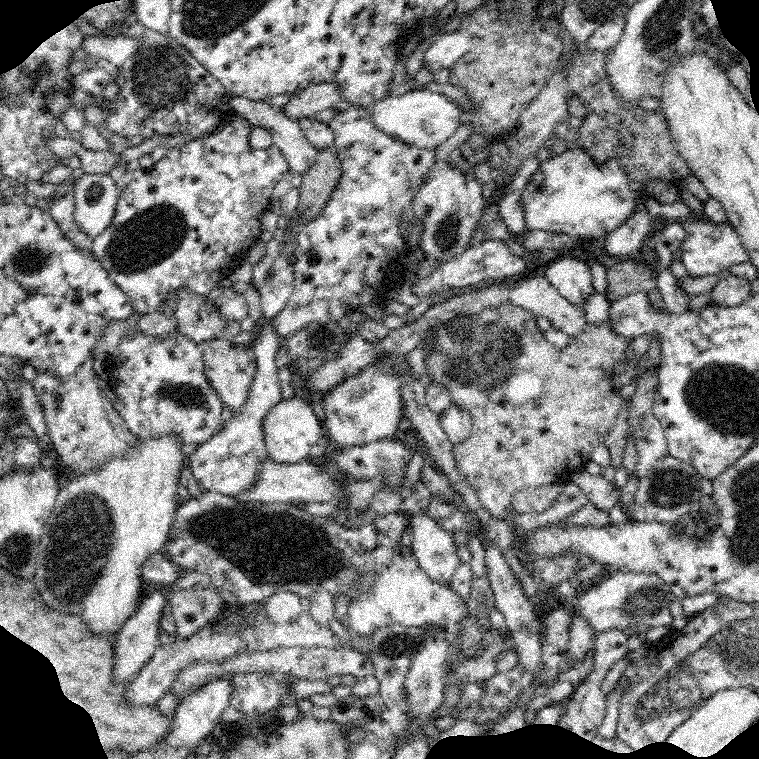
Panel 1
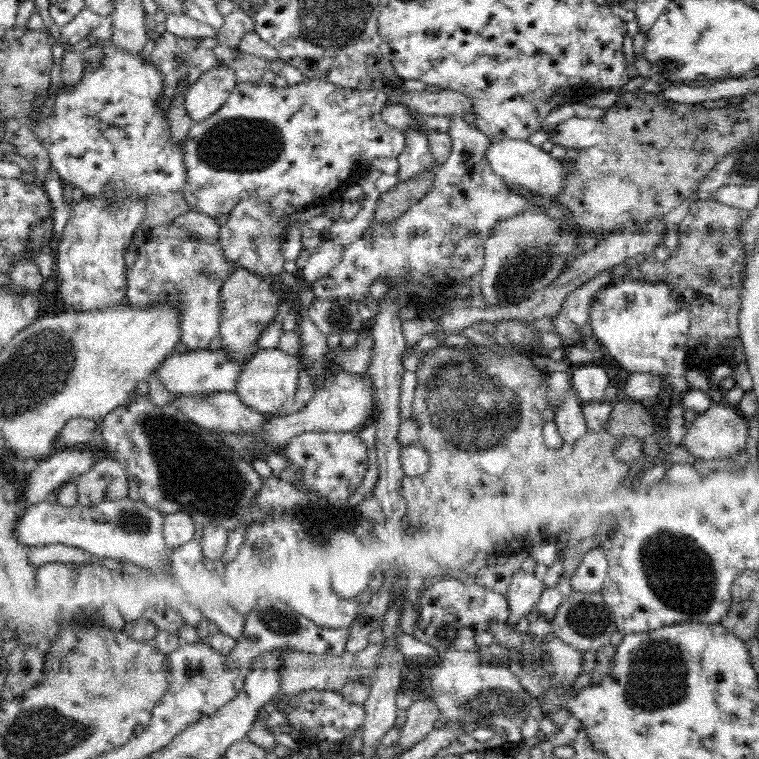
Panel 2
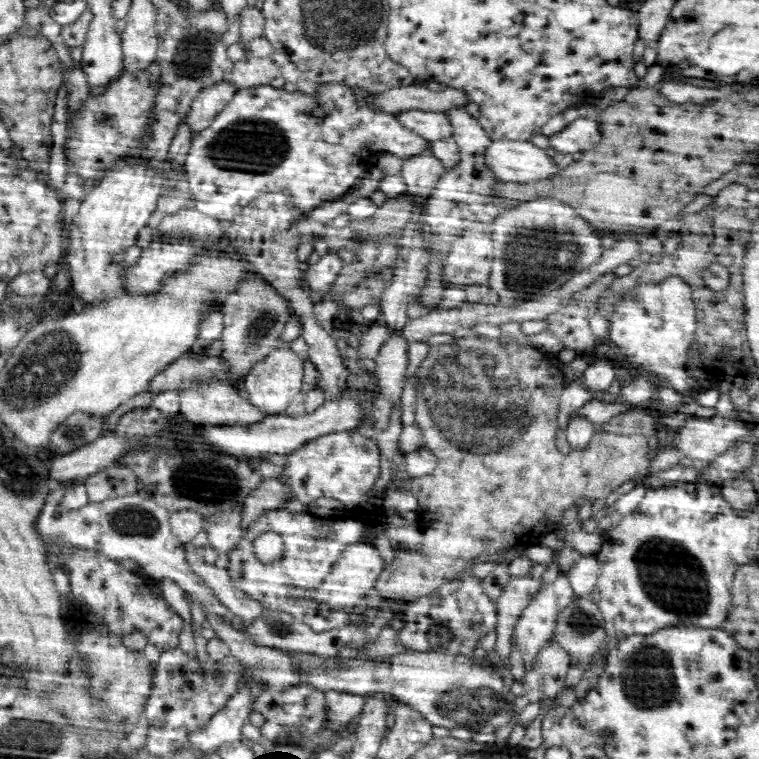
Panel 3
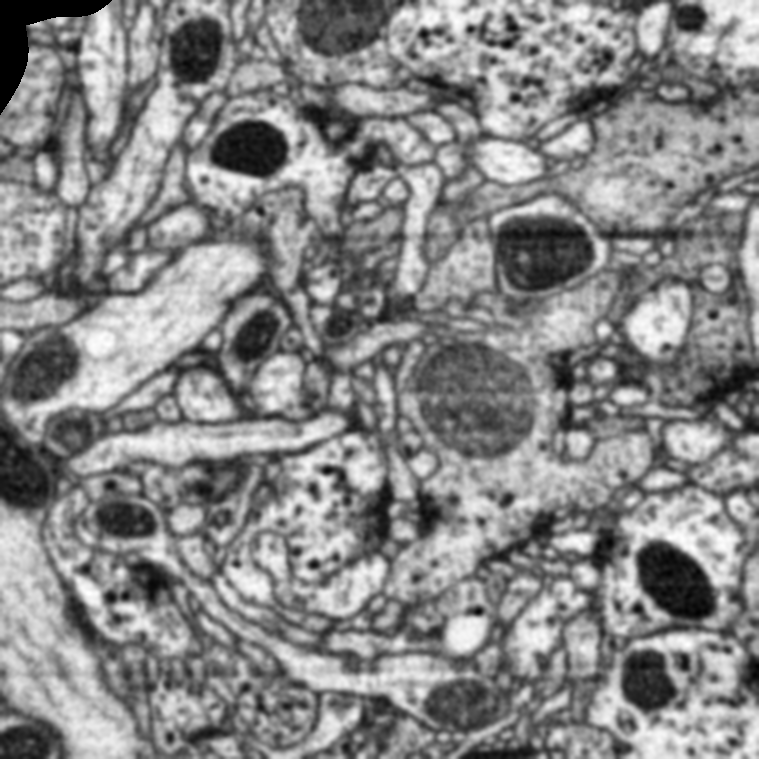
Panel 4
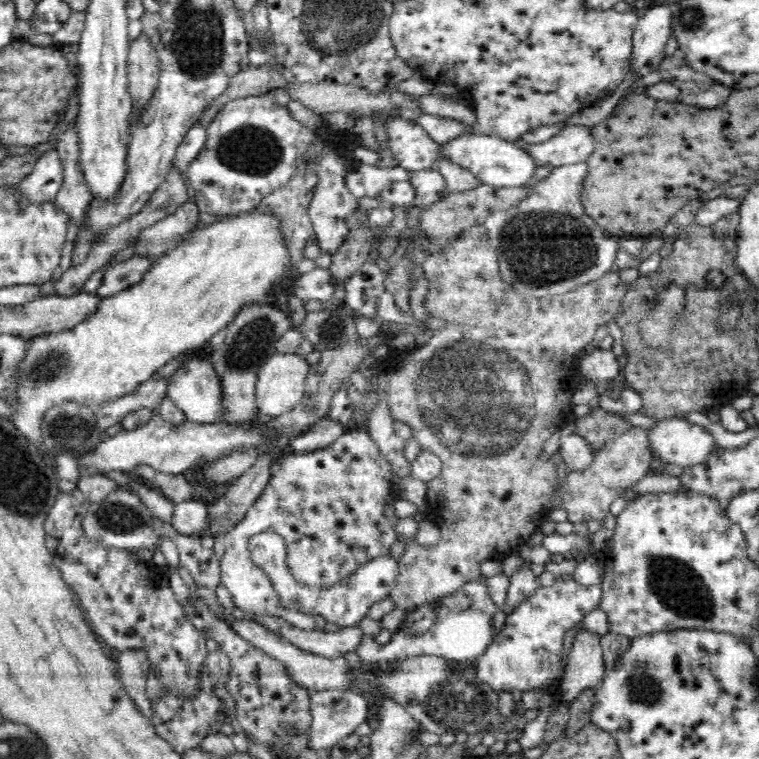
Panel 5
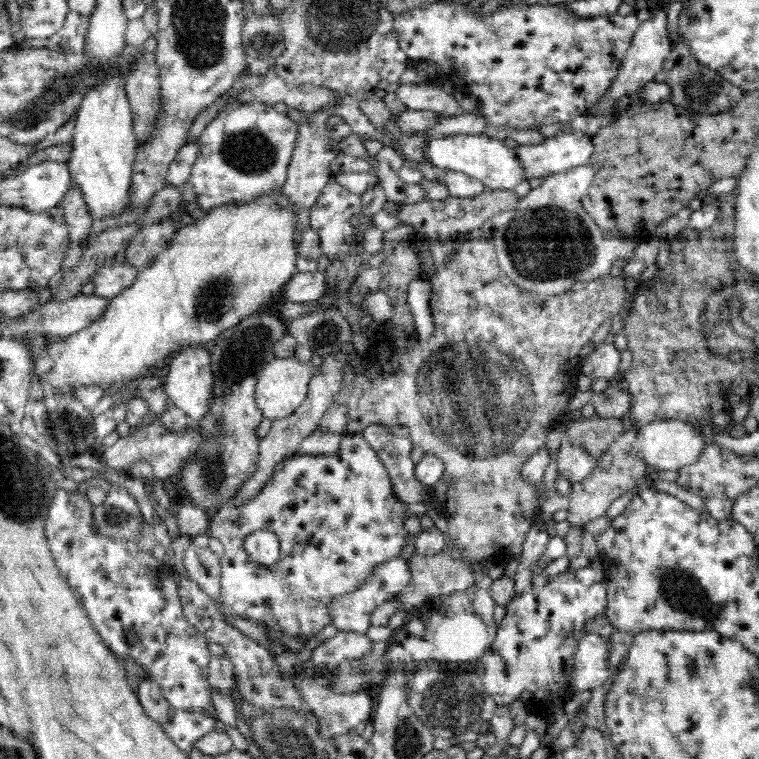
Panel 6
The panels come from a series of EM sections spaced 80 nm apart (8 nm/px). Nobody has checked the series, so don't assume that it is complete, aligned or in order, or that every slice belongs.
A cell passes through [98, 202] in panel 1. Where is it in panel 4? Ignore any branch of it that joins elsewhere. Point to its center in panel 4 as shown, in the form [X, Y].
[200, 125]

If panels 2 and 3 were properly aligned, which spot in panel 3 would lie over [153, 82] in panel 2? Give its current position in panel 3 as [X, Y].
[160, 81]

